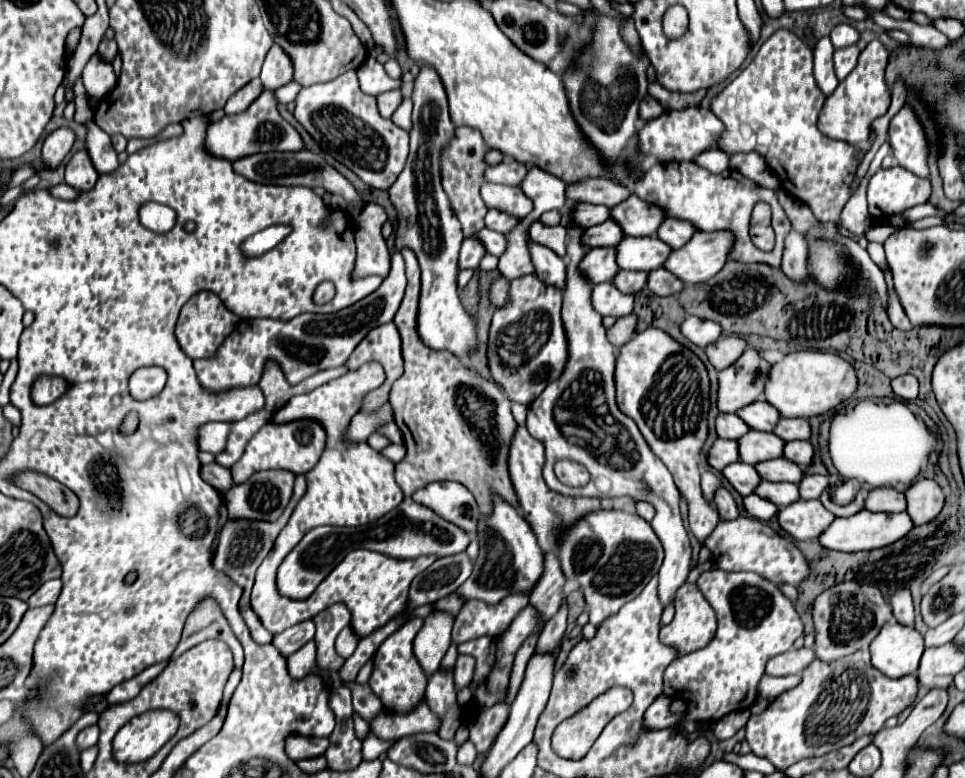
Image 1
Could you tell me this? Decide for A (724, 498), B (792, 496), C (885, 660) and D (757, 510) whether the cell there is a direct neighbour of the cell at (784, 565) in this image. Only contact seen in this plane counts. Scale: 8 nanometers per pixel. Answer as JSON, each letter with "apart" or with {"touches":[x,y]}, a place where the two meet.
{"A":{"touches":[731,519]},"B":"apart","C":"apart","D":{"touches":[756,518]}}

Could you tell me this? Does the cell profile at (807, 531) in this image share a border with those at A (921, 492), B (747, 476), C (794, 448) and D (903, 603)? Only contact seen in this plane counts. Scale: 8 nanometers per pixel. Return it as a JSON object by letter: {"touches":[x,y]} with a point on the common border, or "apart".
{"A":"apart","B":"apart","C":"apart","D":"apart"}

